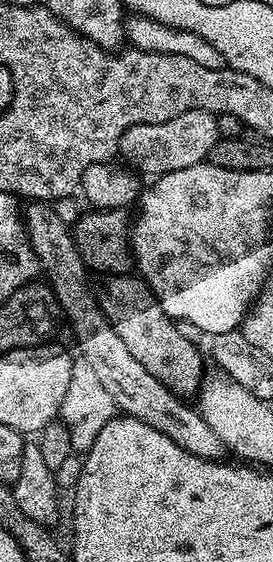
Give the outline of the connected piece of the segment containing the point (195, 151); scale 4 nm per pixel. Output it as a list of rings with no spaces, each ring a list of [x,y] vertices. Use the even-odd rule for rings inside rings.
[[[186,111],[186,115],[178,115],[174,119],[166,119],[166,123],[142,123],[130,127],[120,137],[119,156],[124,156],[123,164],[131,167],[137,174],[145,173],[148,179],[166,175],[170,171],[182,171],[182,167],[203,165],[208,161],[210,151],[220,141],[217,114],[206,111]]]

